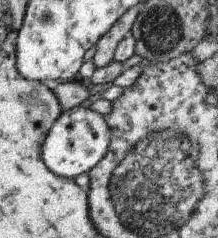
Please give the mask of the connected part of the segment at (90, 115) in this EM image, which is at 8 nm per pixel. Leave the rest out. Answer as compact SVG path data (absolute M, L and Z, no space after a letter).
M78 105L62 111L51 126L41 146L42 160L55 175L75 179L89 173L104 158L110 141L111 130L106 116Z

